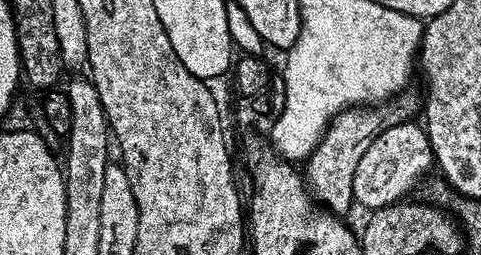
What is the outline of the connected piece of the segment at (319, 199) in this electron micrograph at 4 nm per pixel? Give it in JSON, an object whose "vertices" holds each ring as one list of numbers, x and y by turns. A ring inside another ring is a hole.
{"vertices":[[393,98,380,106,354,106,337,113,330,120,321,140,303,164,303,179,318,205,324,206,334,214,345,214,349,207,354,207,353,183,359,158,371,146,371,142,384,129,404,124,410,119,409,108,403,101]]}

